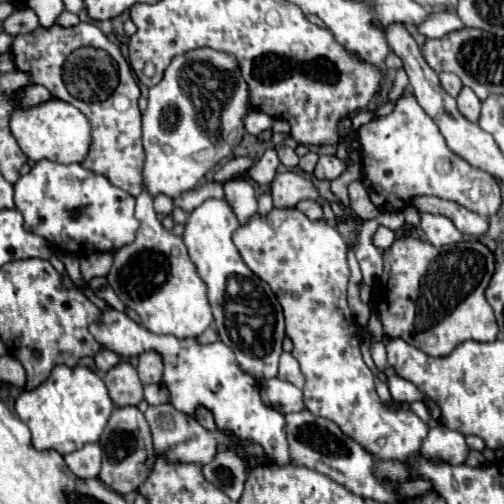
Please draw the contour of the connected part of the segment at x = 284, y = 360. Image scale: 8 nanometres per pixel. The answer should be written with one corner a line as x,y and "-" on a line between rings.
284,352
284,354
280,356
278,378
292,382
296,388
302,388
302,386
304,386
304,376
302,376
302,372
300,372
300,364
298,364
298,360
296,360
292,354
288,354
288,352

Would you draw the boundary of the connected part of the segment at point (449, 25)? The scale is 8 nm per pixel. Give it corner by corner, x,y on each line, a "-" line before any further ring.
440,10
440,12
428,14
428,20
424,20
424,24
418,26
418,32
426,38
442,38
448,32
454,32
460,28
464,28
464,24
460,22
460,18
456,14

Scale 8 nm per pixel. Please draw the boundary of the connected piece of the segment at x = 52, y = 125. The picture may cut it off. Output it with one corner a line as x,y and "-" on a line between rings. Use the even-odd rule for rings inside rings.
50,98
44,104
36,106
16,106
10,114
10,130
22,148
22,152
32,158
32,160
52,160
60,164
72,164
72,162
82,162
88,156
88,148
92,142
92,128
88,118
72,104
60,100
60,98

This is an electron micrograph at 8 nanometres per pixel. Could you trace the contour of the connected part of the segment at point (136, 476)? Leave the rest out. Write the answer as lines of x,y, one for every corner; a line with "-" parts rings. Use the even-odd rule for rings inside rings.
136,406
116,408
104,428
104,434
100,436
100,446
104,450
104,458
102,458
102,470
100,470
98,478
108,488
112,488
120,494
136,492
140,488
140,484
144,484
144,480
148,478
148,474
152,472
154,462
156,462
150,426
148,426
144,414

